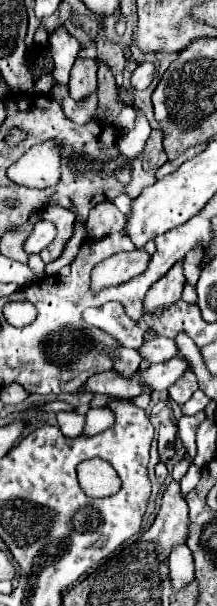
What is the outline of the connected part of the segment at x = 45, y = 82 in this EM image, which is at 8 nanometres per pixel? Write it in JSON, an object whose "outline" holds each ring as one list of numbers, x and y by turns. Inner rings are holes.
{"outline":[[52,74,42,76,34,85,34,92,37,94,49,94,54,85]]}

